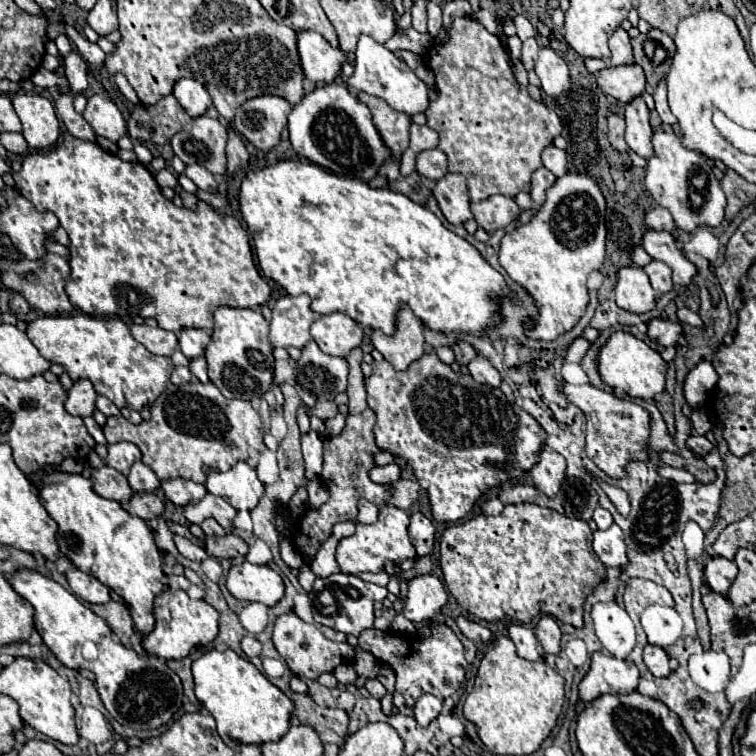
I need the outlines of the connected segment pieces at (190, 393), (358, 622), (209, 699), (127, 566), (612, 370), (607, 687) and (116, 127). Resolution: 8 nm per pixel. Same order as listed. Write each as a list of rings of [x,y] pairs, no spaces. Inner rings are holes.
[[[211,381],[185,383],[179,387],[169,383],[151,405],[151,419],[133,425],[123,415],[107,417],[103,433],[107,443],[135,443],[143,453],[141,461],[151,467],[161,481],[169,477],[185,477],[195,483],[205,483],[207,473],[227,471],[237,461],[255,467],[259,453],[267,449],[263,443],[261,417],[251,403],[245,399],[225,399]]]
[[[335,573],[331,577],[317,577],[315,579],[315,585],[313,585],[313,591],[309,593],[309,599],[313,603],[313,617],[315,617],[315,623],[319,625],[327,625],[327,627],[333,627],[335,631],[341,631],[341,633],[351,633],[351,635],[359,635],[361,631],[373,627],[373,603],[375,603],[375,593],[387,593],[385,587],[379,587],[379,585],[373,585],[373,583],[365,583],[363,579],[359,579],[357,575],[343,575],[343,573]],[[321,591],[329,591],[331,595],[331,603],[325,603],[319,601],[319,593]]]
[[[231,649],[219,653],[209,651],[193,661],[195,695],[205,705],[205,709],[217,721],[217,731],[221,737],[229,737],[239,743],[267,743],[277,741],[289,729],[293,701],[275,687],[251,661],[239,657]]]
[[[55,471],[43,479],[47,481],[39,497],[47,513],[59,525],[57,539],[63,555],[67,555],[77,569],[97,577],[103,585],[113,589],[129,605],[137,633],[141,637],[149,635],[155,629],[153,599],[163,589],[163,561],[151,529],[143,519],[129,515],[121,503],[99,497],[93,491],[93,483],[83,475]]]
[[[613,331],[607,343],[599,349],[597,355],[597,369],[601,375],[601,381],[609,387],[619,387],[623,389],[629,397],[641,397],[649,399],[665,389],[665,373],[667,373],[667,363],[661,359],[661,355],[651,349],[647,343],[637,339],[635,335],[627,331]]]
[[[597,651],[591,657],[587,675],[579,683],[579,697],[589,703],[603,693],[631,693],[637,689],[637,679],[639,669],[635,663]]]
[[[93,95],[87,99],[87,107],[83,111],[83,119],[91,125],[95,135],[107,137],[109,141],[115,141],[127,133],[125,129],[125,119],[117,105],[103,97],[103,95]]]

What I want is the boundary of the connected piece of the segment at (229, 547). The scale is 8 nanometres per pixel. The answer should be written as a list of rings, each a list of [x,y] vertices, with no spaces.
[[[227,533],[223,537],[219,537],[219,541],[213,545],[213,549],[209,551],[209,541],[205,539],[205,549],[209,555],[215,555],[215,557],[221,557],[221,559],[233,559],[233,557],[245,557],[249,547],[247,543],[233,535],[233,533]]]

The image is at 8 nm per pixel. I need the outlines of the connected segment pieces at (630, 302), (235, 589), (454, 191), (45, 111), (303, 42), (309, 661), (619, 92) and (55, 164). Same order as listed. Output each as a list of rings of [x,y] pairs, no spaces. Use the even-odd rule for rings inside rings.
[[[623,267],[617,273],[615,303],[631,313],[645,313],[655,307],[655,291],[641,267]]]
[[[243,561],[229,569],[227,589],[239,601],[259,601],[273,607],[283,597],[283,579],[269,565]]]
[[[447,173],[439,181],[435,181],[433,197],[437,199],[441,213],[449,223],[459,225],[473,219],[469,211],[469,193],[465,177],[457,173]]]
[[[13,95],[13,107],[23,123],[23,137],[31,149],[47,149],[59,137],[55,107],[41,95]]]
[[[315,31],[297,33],[297,51],[301,57],[303,75],[315,85],[333,83],[341,73],[341,65],[345,63],[345,55],[339,49],[333,49]]]
[[[295,613],[279,615],[275,619],[273,643],[275,643],[275,649],[279,651],[279,655],[287,661],[289,669],[295,675],[305,675],[309,679],[317,679],[321,673],[333,671],[337,665],[351,663],[355,659],[355,649],[349,643],[335,643],[335,641],[325,639],[317,625],[309,625],[309,623],[301,621]]]
[[[637,63],[605,67],[595,77],[599,89],[605,95],[615,97],[619,103],[627,103],[645,91],[645,75]]]
[[[69,133],[63,135],[63,143],[53,147],[51,151],[43,151],[43,153],[29,153],[23,161],[23,167],[19,173],[13,173],[15,177],[15,185],[17,189],[21,191],[21,195],[25,199],[29,199],[33,203],[35,209],[41,209],[41,211],[53,211],[55,217],[59,219],[59,225],[67,231],[69,235],[69,281],[65,283],[65,291],[69,295],[69,301],[81,309],[83,313],[89,313],[89,315],[97,315],[97,317],[103,317],[103,315],[115,315],[119,311],[123,311],[123,317],[131,319],[131,317],[153,317],[157,319],[159,327],[167,329],[167,331],[181,331],[183,327],[201,327],[201,329],[213,329],[213,313],[217,307],[223,307],[223,305],[229,305],[229,307],[257,307],[257,305],[263,305],[269,295],[271,295],[271,287],[267,285],[267,281],[259,275],[255,263],[253,263],[253,253],[251,253],[251,245],[249,245],[249,237],[247,233],[243,231],[241,223],[237,219],[233,219],[231,215],[223,215],[223,213],[217,213],[213,207],[205,205],[199,201],[199,207],[197,211],[189,211],[185,207],[175,207],[173,201],[165,199],[155,177],[149,173],[149,169],[141,163],[125,163],[121,161],[117,155],[113,153],[107,153],[103,151],[97,143],[89,143],[89,141],[81,141],[81,139],[75,139],[71,137]]]

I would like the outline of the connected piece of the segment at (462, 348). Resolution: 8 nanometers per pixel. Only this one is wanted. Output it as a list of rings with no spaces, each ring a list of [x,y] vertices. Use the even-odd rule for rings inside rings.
[[[457,339],[457,341],[455,341],[453,351],[455,351],[455,359],[457,359],[461,365],[467,365],[467,363],[477,355],[477,351],[473,349],[473,345],[467,343],[467,341],[463,341],[463,339]]]

